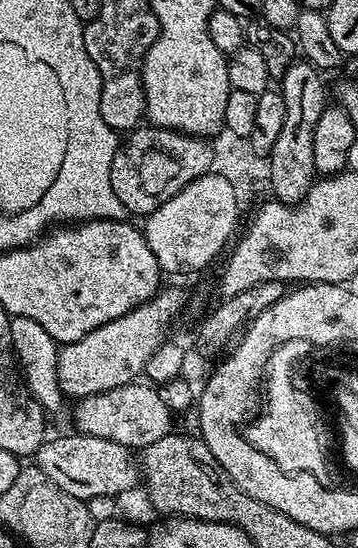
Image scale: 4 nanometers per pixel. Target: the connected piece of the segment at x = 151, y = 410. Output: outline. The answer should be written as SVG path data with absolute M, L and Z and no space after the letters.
M134 382L119 386L115 390L107 390L103 394L80 397L76 401L77 409L73 412L77 419L76 431L86 436L98 436L111 442L119 442L130 450L146 448L151 446L151 442L159 442L159 438L170 435L172 428L169 427L175 420L174 413L169 411L167 402L163 402L156 387L148 388L141 383Z

